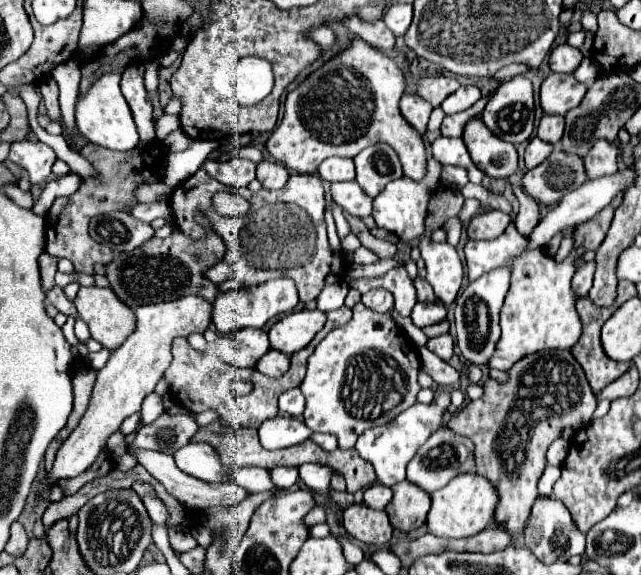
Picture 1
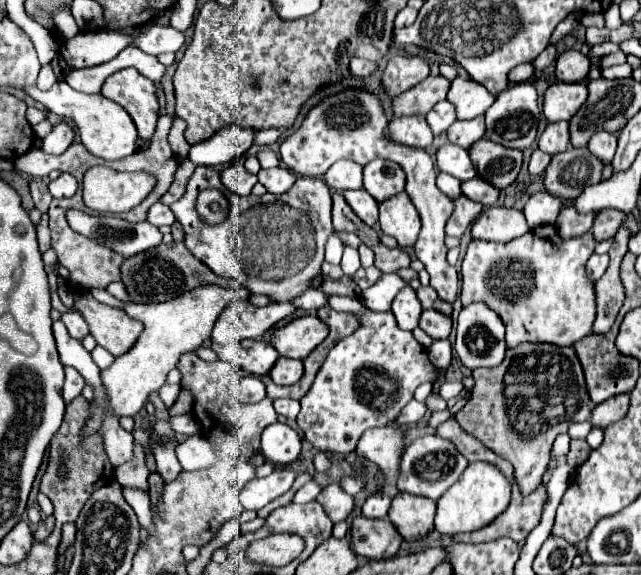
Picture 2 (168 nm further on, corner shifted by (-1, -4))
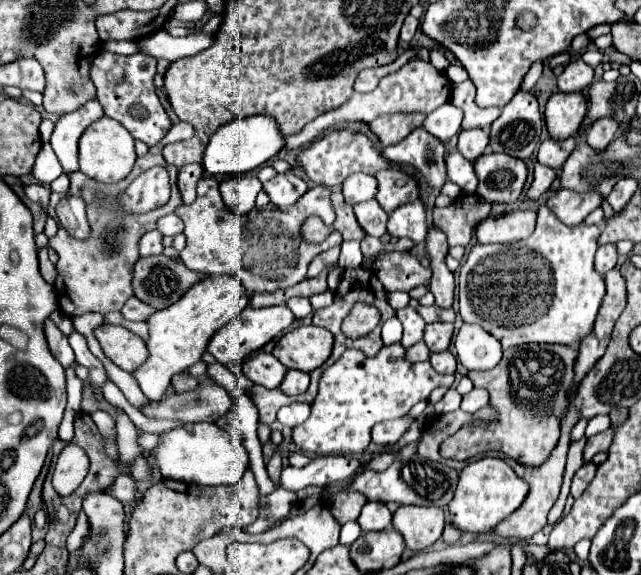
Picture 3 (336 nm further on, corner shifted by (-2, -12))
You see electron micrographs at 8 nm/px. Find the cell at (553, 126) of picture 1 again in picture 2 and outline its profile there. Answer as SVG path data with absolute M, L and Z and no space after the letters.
M554 122L548 124L538 140L538 148L550 156L564 152L570 146L570 134L568 134L568 122Z

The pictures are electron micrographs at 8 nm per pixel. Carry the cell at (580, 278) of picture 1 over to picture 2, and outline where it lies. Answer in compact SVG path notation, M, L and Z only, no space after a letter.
M592 254L590 260L588 260L588 264L586 264L588 276L590 276L590 280L594 280L594 282L604 274L606 268L608 268L608 254Z

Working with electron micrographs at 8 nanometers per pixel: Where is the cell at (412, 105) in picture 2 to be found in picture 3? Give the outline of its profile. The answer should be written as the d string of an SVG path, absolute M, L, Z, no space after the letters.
M411 112L411 114L389 114L381 116L371 122L371 130L379 136L381 144L395 144L403 140L411 130L421 126L425 120L423 112Z

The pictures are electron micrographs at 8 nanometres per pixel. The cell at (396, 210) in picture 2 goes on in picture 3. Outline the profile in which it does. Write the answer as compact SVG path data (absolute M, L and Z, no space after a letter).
M421 200L407 202L389 214L387 222L389 236L411 238L415 244L423 242L427 236L427 218Z

